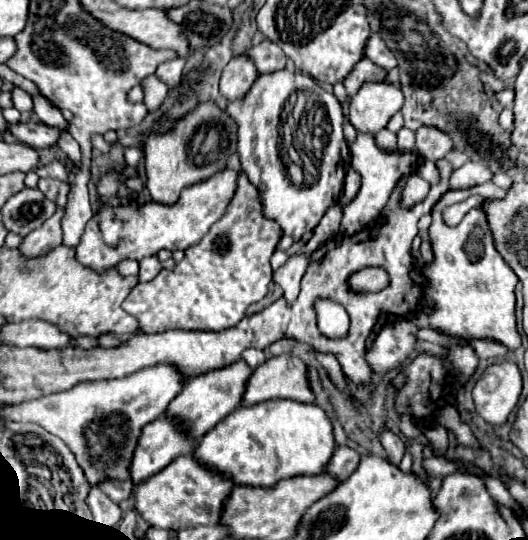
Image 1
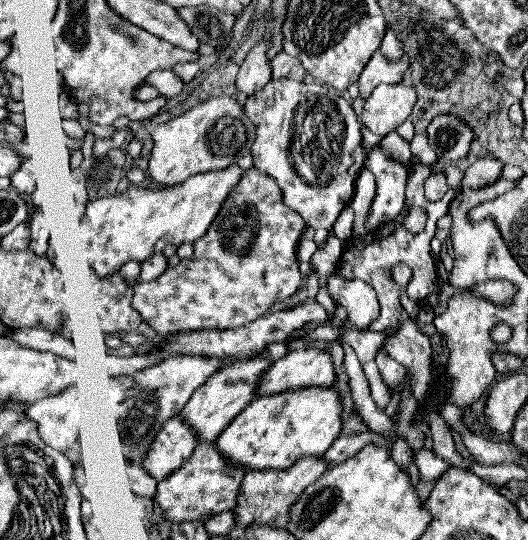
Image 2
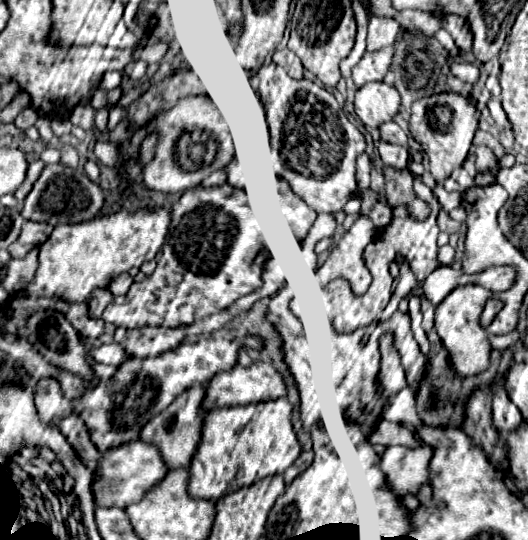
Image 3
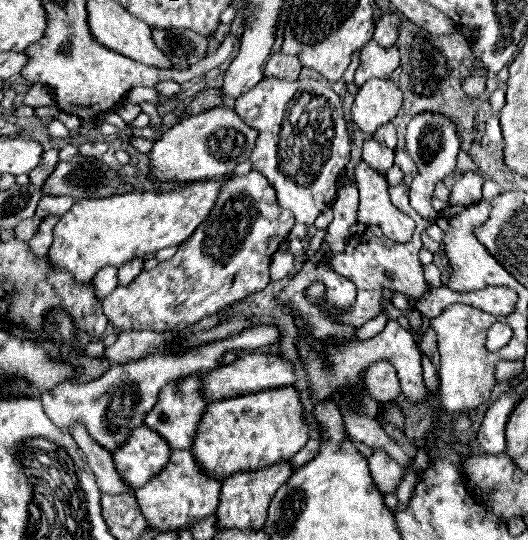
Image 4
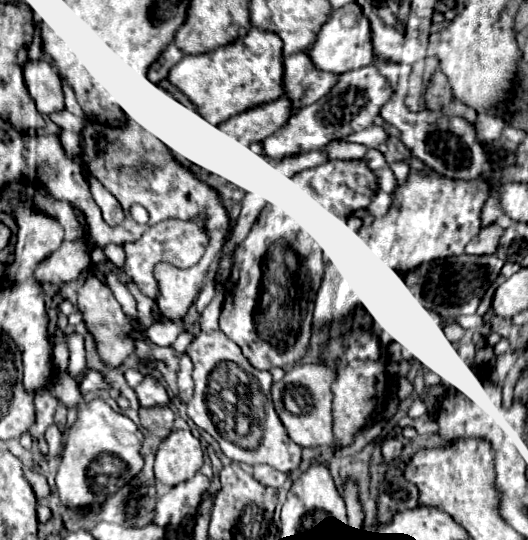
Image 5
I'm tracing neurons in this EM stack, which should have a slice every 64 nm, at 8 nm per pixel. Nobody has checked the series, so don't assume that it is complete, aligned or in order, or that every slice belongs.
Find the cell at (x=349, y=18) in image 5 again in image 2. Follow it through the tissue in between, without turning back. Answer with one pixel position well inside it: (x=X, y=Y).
(x=176, y=442)

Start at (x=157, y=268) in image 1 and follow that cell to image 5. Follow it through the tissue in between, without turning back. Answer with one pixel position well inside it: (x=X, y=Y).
(x=378, y=205)

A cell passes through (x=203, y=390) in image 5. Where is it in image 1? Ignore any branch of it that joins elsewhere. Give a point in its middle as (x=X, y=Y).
(x=291, y=134)

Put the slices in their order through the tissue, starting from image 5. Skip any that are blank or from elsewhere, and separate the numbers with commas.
5, 3, 4, 2, 1

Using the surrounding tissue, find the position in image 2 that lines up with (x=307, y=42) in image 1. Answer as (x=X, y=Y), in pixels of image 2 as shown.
(x=321, y=54)

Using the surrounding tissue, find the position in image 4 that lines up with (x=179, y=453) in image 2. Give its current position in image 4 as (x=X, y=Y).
(x=161, y=456)

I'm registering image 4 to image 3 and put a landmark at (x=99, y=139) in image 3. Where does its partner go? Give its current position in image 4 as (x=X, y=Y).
(x=129, y=133)

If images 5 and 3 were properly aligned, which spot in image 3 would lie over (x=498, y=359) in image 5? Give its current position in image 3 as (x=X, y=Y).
(x=26, y=108)

